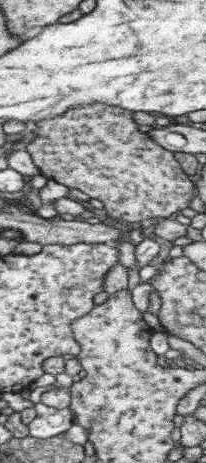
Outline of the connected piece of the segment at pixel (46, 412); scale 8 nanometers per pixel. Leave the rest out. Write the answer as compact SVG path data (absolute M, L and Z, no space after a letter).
M43 402L34 403L36 416L28 424L29 435L40 439L57 436L69 430L74 424L72 412L69 407L58 409L47 406Z

